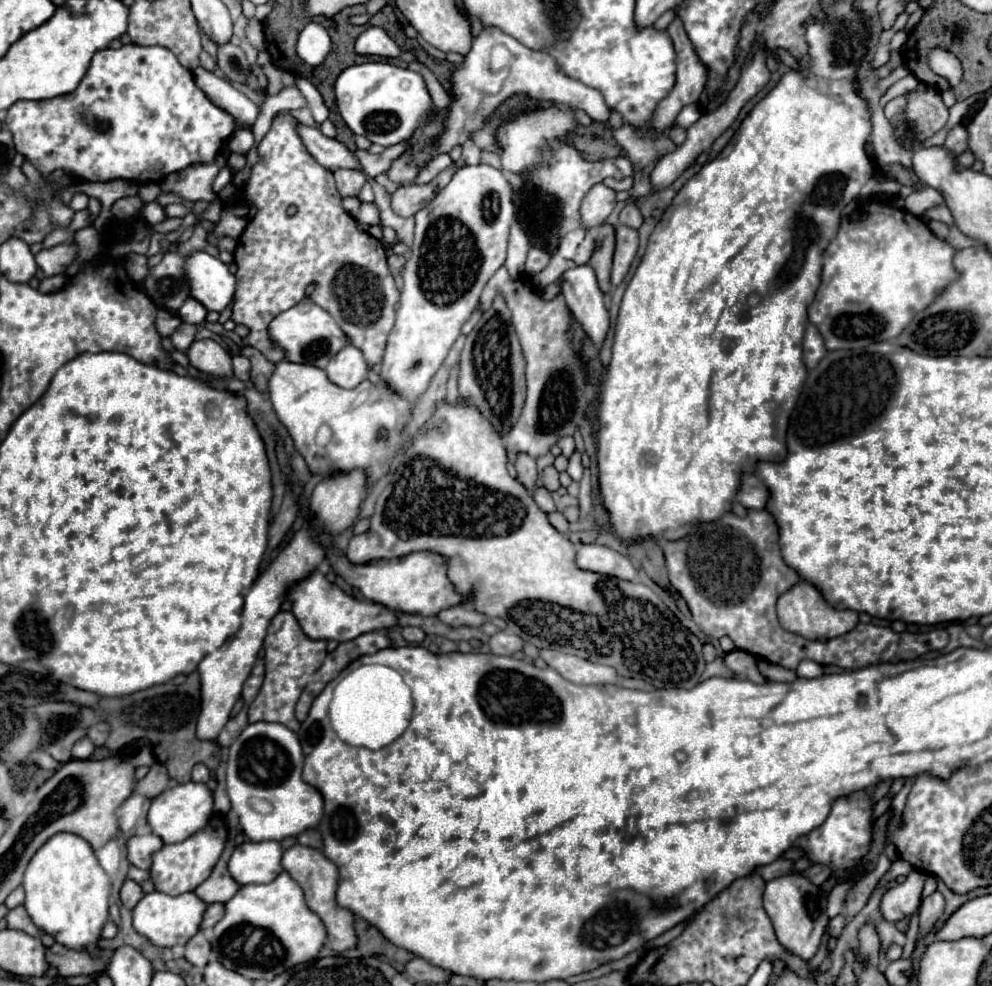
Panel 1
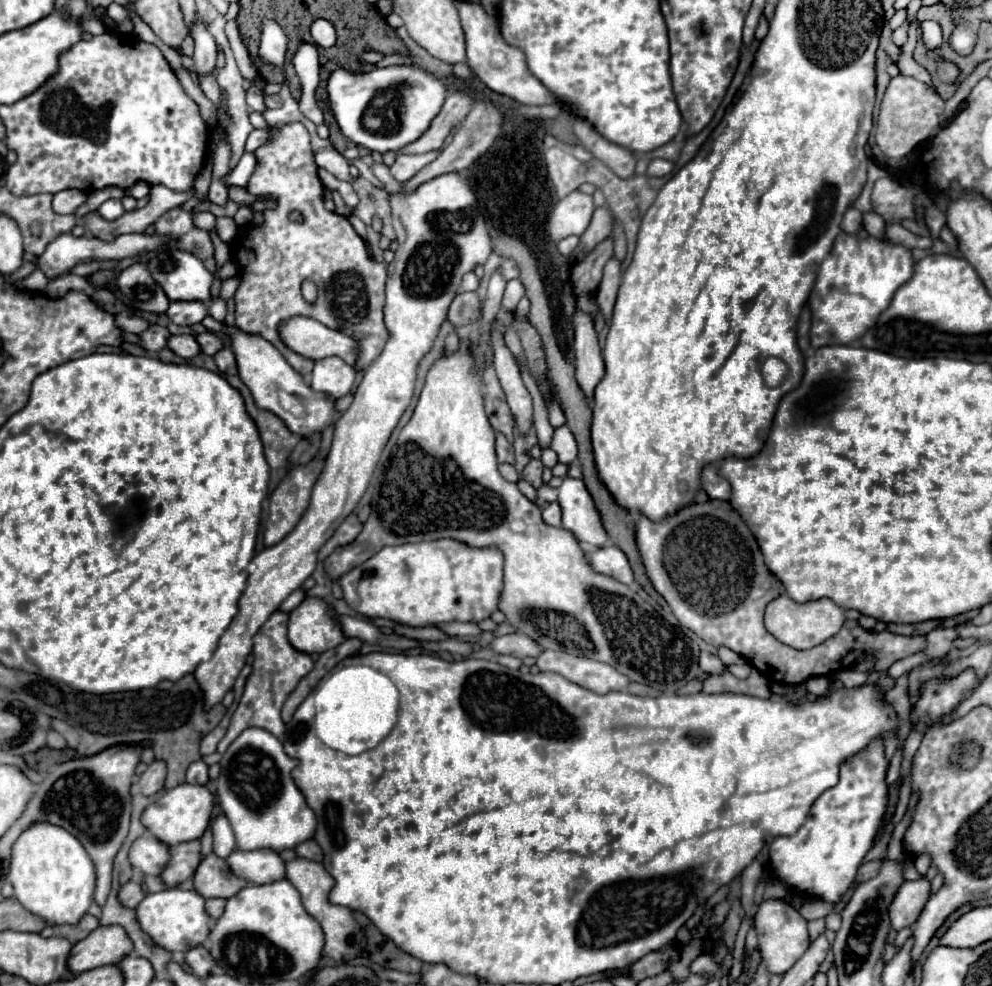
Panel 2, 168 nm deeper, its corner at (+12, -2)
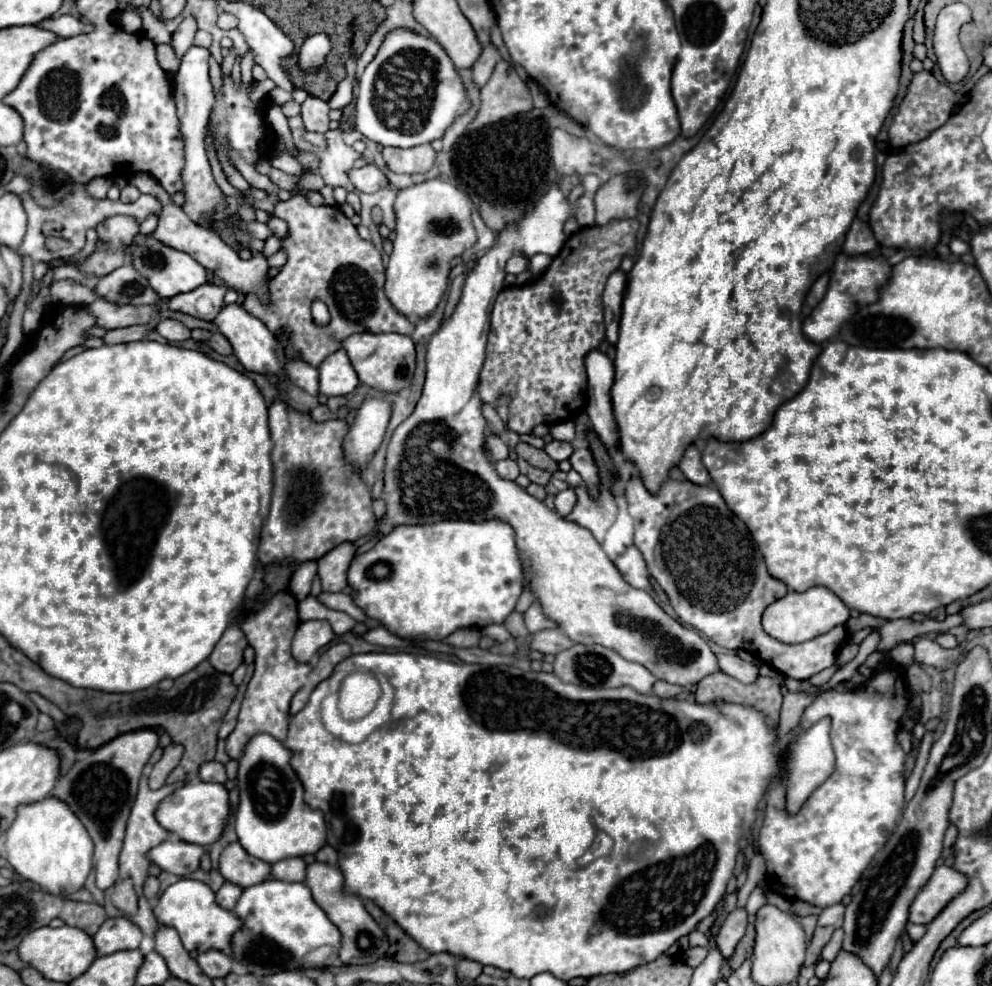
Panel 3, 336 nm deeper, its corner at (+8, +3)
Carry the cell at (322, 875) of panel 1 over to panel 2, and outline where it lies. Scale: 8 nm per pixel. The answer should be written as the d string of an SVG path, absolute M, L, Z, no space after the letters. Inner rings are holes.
M293 858L285 864L285 874L287 874L287 880L299 890L301 894L301 902L303 902L303 908L321 924L323 928L323 934L325 934L325 948L323 948L323 954L331 956L333 960L337 962L347 962L355 956L361 954L363 946L365 946L365 936L363 936L363 930L359 928L359 924L353 920L353 912L349 908L343 908L343 906L333 906L329 904L327 896L329 896L329 890L333 888L333 878L327 874L327 870L323 868L321 862L313 862L313 860L307 860L307 858Z

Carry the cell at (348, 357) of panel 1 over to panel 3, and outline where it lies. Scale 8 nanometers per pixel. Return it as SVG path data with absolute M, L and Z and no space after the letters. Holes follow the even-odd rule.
M343 349L331 353L319 367L319 391L327 397L347 395L359 385L357 373Z

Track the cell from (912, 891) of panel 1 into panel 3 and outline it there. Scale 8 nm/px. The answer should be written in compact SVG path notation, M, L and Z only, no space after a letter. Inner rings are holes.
M937 867L929 883L915 897L909 911L909 921L921 925L931 923L953 897L967 889L967 883L967 875L955 871L953 867Z

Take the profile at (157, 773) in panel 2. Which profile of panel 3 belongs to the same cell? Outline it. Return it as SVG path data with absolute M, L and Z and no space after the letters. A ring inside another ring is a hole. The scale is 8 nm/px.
M171 743L169 747L165 747L165 753L163 753L163 757L153 765L153 771L151 771L151 775L149 775L149 785L151 785L151 789L159 789L159 787L163 787L165 785L165 779L167 779L167 775L177 767L177 763L181 761L181 757L183 757L183 745L179 745L179 743Z

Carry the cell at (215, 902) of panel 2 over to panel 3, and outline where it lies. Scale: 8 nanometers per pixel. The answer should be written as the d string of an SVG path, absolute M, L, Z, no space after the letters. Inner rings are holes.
M227 881L227 883L217 891L217 903L219 903L221 907L225 907L225 909L233 909L235 903L237 903L237 899L241 897L241 893L243 893L243 889L241 889L239 885Z

